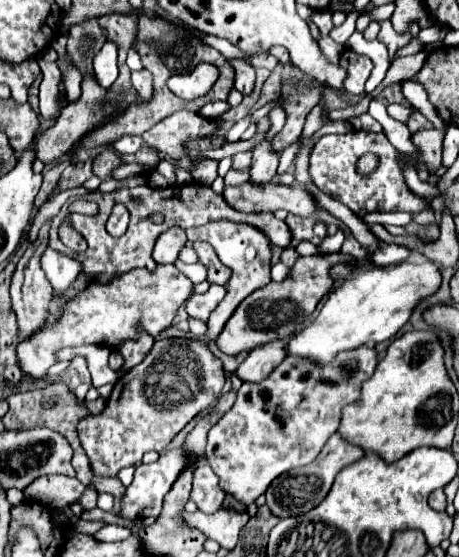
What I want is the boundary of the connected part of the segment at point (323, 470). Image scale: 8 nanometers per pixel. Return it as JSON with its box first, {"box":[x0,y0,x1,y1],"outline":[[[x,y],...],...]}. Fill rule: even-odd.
{"box":[266,433,364,519],"outline":[[[334,433],[334,437],[330,437],[330,441],[322,447],[320,455],[310,465],[306,465],[302,469],[292,469],[290,473],[284,473],[282,477],[278,477],[278,481],[274,481],[274,485],[270,485],[270,489],[266,491],[266,505],[280,519],[284,519],[284,517],[296,517],[296,515],[312,511],[328,495],[334,477],[344,467],[348,467],[354,461],[358,461],[362,455],[364,455],[362,449],[358,449],[358,447],[342,441],[342,437],[338,433]]]}

